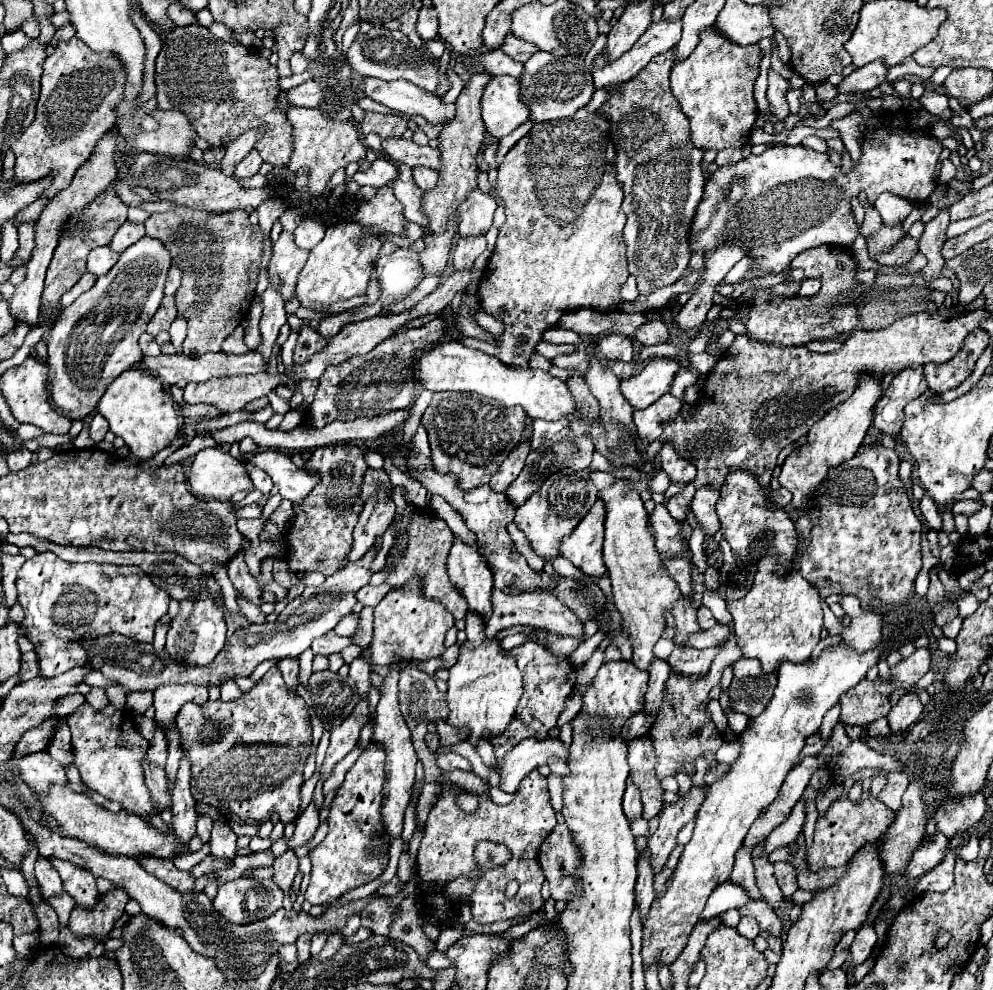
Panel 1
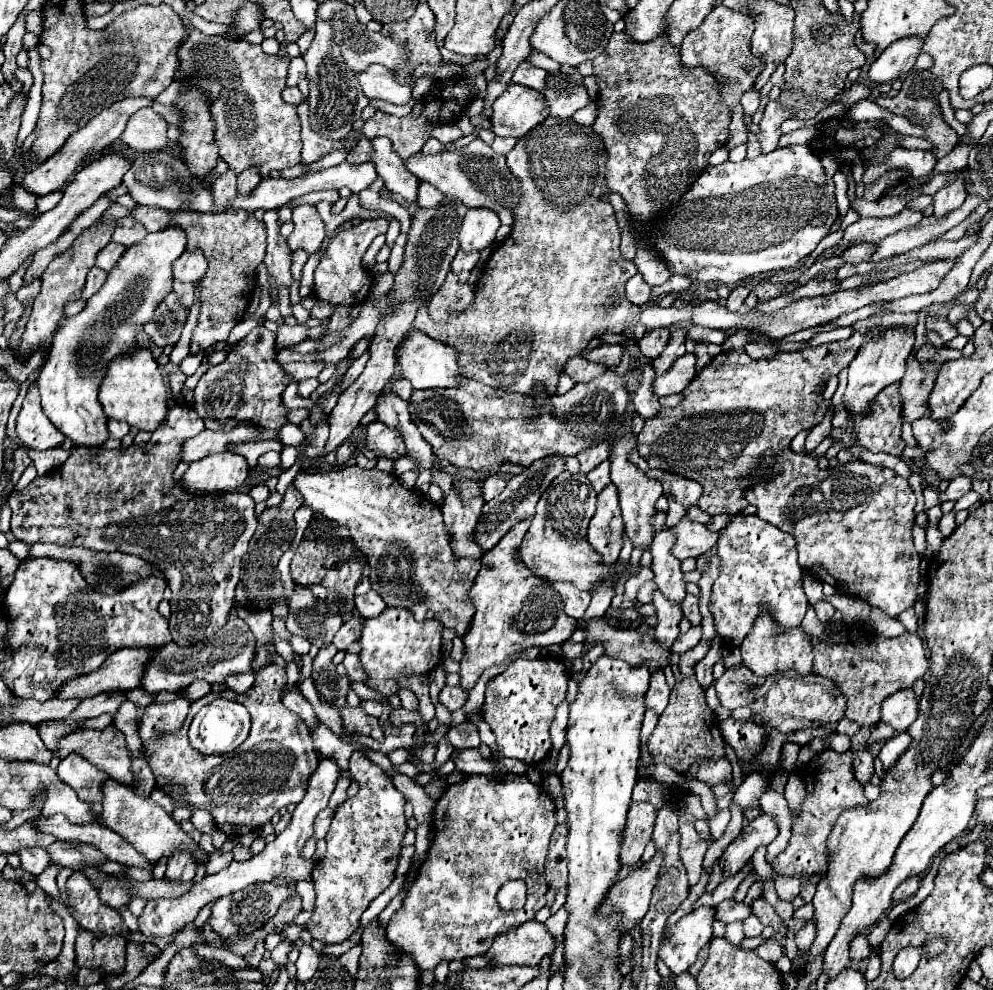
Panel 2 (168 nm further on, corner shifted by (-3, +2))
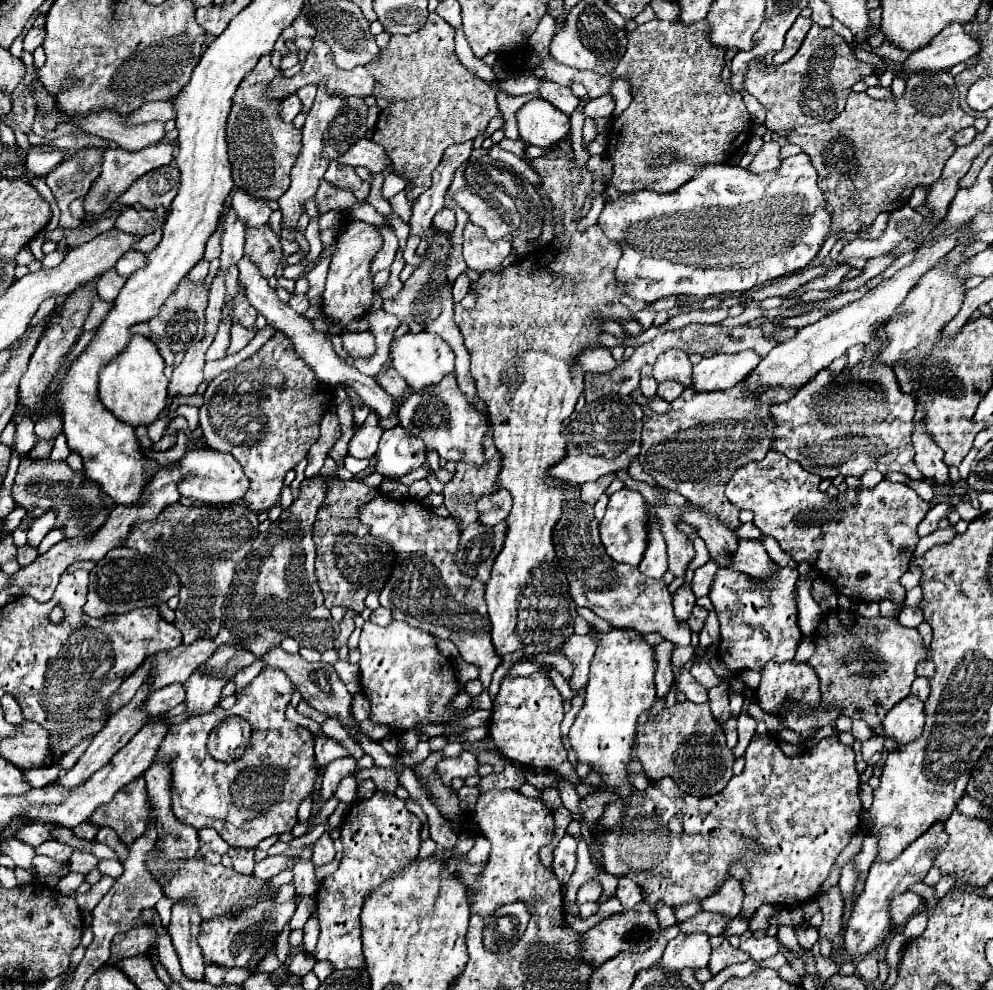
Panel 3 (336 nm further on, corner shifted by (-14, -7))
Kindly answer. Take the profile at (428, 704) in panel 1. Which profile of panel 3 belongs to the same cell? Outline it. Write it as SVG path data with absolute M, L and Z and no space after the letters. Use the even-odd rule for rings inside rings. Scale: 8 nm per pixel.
M354 693L354 705L352 705L352 713L358 721L370 719L370 701L364 693Z

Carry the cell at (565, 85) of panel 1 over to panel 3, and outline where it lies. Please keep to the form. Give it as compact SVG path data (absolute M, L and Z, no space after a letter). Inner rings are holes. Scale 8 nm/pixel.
M602 95L598 99L592 99L586 107L584 107L584 113L588 117L610 117L614 111L614 99L610 95Z

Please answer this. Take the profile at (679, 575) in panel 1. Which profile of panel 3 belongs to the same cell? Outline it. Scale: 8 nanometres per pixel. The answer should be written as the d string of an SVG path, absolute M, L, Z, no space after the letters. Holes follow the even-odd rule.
M684 583L676 591L676 595L674 595L674 613L676 613L676 617L682 623L686 623L688 617L690 617L690 613L692 613L692 607L694 605L696 605L696 597L694 597L694 593L690 589L690 583Z

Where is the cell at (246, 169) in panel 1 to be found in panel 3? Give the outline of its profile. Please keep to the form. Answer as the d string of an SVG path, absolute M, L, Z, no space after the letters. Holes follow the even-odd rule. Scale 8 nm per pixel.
M236 189L236 193L232 195L232 207L246 225L264 225L272 215L272 209L268 207L266 201L256 199L242 189Z

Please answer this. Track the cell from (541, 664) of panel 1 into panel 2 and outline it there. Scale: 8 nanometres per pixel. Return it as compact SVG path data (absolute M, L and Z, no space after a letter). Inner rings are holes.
M517 660L503 674L487 682L485 704L481 710L483 720L495 734L499 754L523 760L525 764L539 764L551 750L549 726L555 708L565 700L567 670L563 660Z

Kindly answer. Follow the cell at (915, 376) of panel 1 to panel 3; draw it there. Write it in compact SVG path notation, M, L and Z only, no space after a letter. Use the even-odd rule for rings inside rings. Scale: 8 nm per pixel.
M872 359L862 367L854 365L852 369L842 371L836 379L832 379L830 371L824 369L802 389L798 389L798 393L790 401L774 405L774 421L778 421L778 441L774 449L784 453L788 459L798 461L804 469L818 473L822 479L836 475L860 477L868 469L878 469L884 475L900 471L910 479L922 479L922 473L914 465L914 447L910 439L910 433L914 429L914 397L902 393L894 371L870 369L870 365Z

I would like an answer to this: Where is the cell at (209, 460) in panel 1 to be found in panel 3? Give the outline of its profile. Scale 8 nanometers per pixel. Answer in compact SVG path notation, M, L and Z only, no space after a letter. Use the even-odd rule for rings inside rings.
M204 449L204 451L188 451L182 457L182 469L186 473L190 473L190 477L186 477L180 485L178 491L184 497L192 497L198 503L206 503L206 505L222 505L222 503L238 503L242 501L242 497L246 495L246 491L250 489L250 481L244 475L242 467L238 465L238 461L234 461L234 457L230 457L230 453L220 453L214 449Z

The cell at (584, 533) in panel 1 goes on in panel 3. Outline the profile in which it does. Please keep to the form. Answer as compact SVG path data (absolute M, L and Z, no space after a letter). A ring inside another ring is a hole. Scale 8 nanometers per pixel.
M620 489L610 495L606 515L600 523L600 539L606 547L606 553L618 563L638 565L642 559L642 553L646 549L646 501L638 491L632 489Z

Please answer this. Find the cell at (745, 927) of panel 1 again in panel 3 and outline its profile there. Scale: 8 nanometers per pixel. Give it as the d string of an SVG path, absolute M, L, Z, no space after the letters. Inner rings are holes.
M752 935L746 941L742 941L740 947L744 951L748 951L752 959L758 959L758 961L768 959L768 957L772 957L772 955L776 955L780 951L778 939L776 937L770 937L770 935L764 935L764 937L754 937Z

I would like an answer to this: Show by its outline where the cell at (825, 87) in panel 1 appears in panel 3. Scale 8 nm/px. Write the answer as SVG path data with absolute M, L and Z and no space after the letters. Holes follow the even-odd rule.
M768 141L762 145L762 149L756 153L754 161L750 163L750 172L764 173L770 169L776 169L782 163L780 159L780 145L776 141Z

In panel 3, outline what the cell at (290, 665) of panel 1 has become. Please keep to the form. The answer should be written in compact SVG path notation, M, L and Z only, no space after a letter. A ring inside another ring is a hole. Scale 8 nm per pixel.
M324 733L316 735L316 745L314 747L316 747L316 757L318 757L318 769L326 767L336 757L348 755L348 751L334 737L328 737Z

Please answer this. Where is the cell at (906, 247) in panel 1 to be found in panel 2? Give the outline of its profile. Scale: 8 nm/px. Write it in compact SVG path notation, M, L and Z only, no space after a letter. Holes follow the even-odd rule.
M857 244L857 246L853 246L853 248L849 248L849 250L845 250L843 254L841 254L841 258L845 260L845 262L851 262L851 264L861 264L861 262L867 262L867 260L871 260L871 254L875 252L875 246L873 244Z

